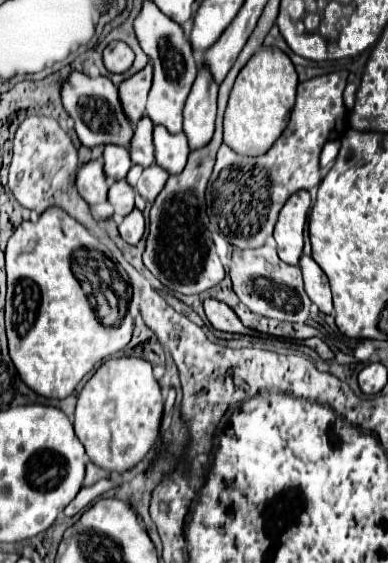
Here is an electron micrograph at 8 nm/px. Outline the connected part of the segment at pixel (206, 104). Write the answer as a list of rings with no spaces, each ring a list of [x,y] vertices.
[[[205,71],[197,73],[183,109],[183,131],[187,135],[191,151],[205,147],[213,137],[217,89],[219,87],[213,83],[213,79],[209,79],[209,75],[205,75]]]

